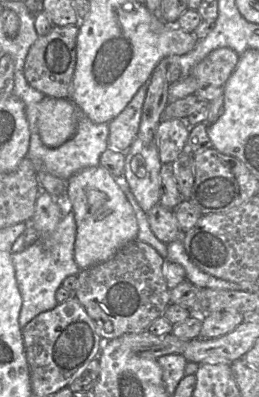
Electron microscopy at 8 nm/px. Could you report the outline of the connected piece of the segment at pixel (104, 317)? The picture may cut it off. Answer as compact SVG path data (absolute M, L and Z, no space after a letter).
M135 239L109 260L82 269L77 274L75 296L94 321L101 338L116 339L124 334L147 330L170 304L170 290L163 275L165 259L149 244Z

